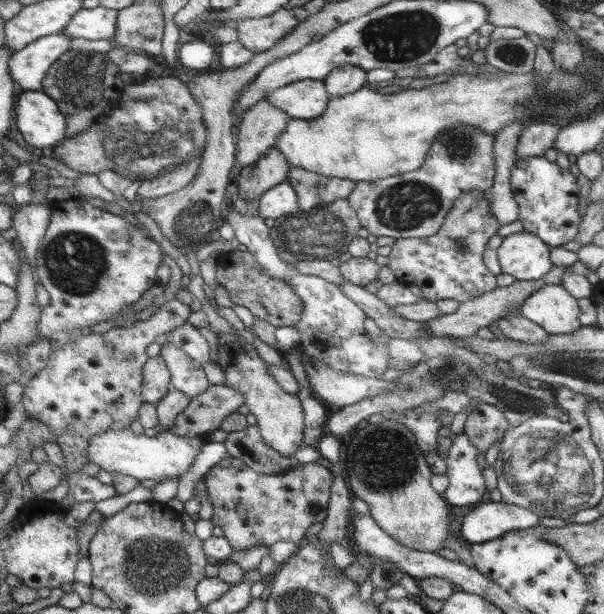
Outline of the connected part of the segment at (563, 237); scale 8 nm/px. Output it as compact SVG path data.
M543 156L520 159L511 170L510 186L519 206L524 231L539 235L548 246L559 247L578 236L580 187L570 169L564 169Z

